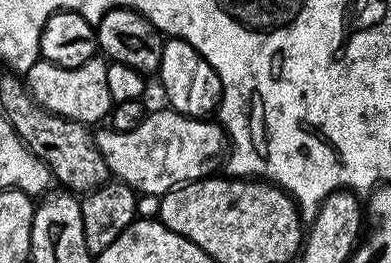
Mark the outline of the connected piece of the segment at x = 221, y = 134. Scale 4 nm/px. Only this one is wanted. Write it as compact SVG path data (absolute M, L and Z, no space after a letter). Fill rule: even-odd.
M171 109L151 110L136 129L100 130L94 131L94 140L111 176L134 191L153 197L161 197L183 183L213 176L217 172L214 170L223 166L228 151L228 136L221 122L184 116Z

